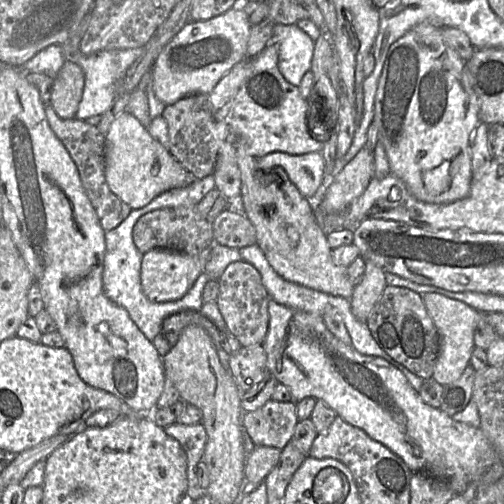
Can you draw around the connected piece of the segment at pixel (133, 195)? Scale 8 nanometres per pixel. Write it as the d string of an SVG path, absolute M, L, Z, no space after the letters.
M124 111L111 123L105 135L105 179L109 189L132 210L146 206L155 197L195 181L170 152L155 140L140 122Z

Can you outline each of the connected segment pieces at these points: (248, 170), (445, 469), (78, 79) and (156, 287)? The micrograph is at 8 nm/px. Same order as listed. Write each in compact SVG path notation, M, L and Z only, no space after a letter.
M234 139L233 142L241 173L241 212L254 226L255 244L261 248L272 268L288 281L350 299L355 286L347 276L347 267L333 263L332 249L327 235L316 221L312 201L299 192L282 168L259 170L256 158L246 153Z
M270 298L268 302L268 314L268 331L262 343L267 356L267 369L268 372L277 379L278 383L282 383L288 388L292 395L293 401L298 402L306 397L313 397L316 400L322 400L347 423L360 428L371 439L381 443L395 455L400 457L412 473L425 472L435 478L448 481L454 489L455 495L465 493L470 483L479 480L488 470L500 462L498 453L479 427L476 428L466 423L455 421L444 411L425 403L420 394L410 385L406 377L399 369L381 357L363 355L359 353L352 345L347 345L342 342L328 330L322 316L281 305L272 298Z
M66 61L53 80L49 104L62 119L75 117L84 88L82 68Z
M210 247L197 255L167 248L155 248L144 253L141 260L141 287L151 302L167 302L181 298L192 286L197 277L204 272Z

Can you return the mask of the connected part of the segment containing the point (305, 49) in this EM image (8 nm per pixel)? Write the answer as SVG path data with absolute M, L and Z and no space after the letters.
M274 24L269 43L277 43L278 68L285 79L299 86L304 74L311 69L315 41L297 24Z

